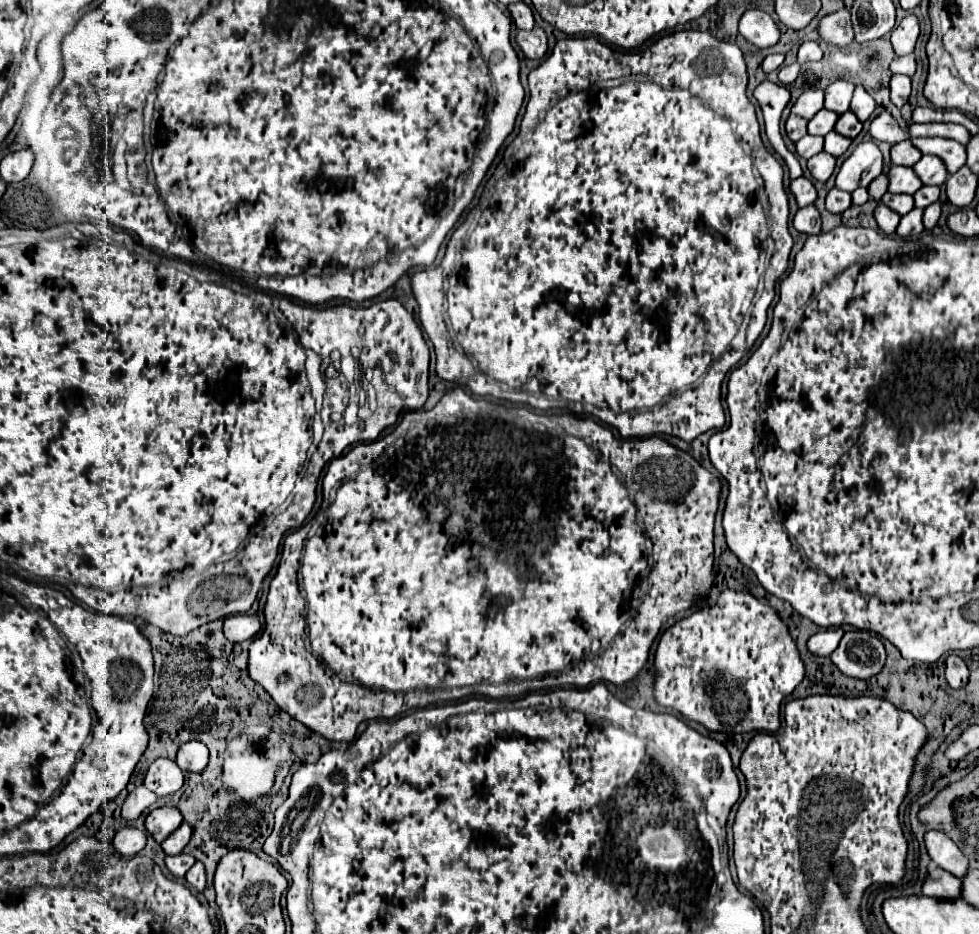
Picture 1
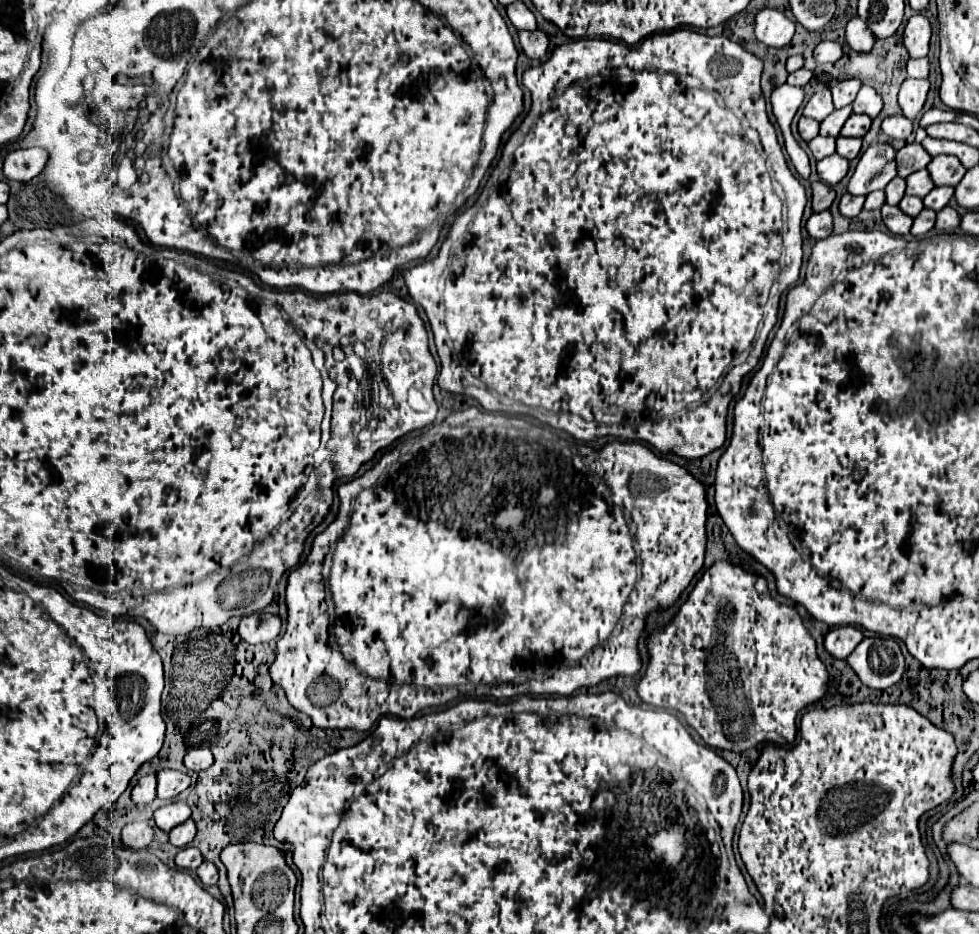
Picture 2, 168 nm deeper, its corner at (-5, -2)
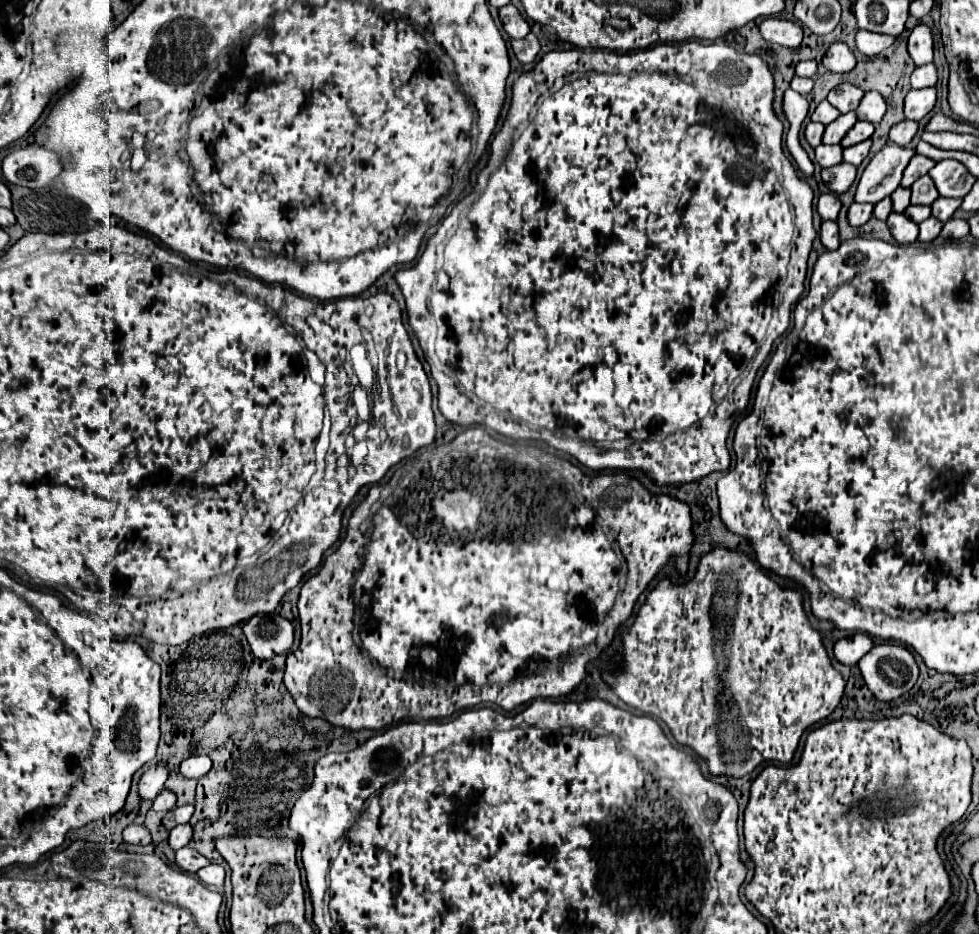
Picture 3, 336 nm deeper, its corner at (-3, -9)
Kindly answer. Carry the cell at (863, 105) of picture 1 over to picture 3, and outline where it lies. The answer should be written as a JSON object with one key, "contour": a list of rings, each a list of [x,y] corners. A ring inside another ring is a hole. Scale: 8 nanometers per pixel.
{"contour":[[[867,92],[857,108],[857,120],[867,120],[871,124],[879,124],[885,114],[885,100],[879,92]]]}

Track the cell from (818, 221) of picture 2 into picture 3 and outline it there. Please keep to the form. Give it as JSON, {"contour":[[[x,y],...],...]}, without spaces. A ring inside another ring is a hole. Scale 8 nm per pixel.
{"contour":[[[831,220],[821,222],[819,238],[821,238],[821,244],[823,244],[827,250],[835,250],[835,248],[839,246],[839,232],[837,232],[837,224],[835,224],[835,222],[831,222]]]}

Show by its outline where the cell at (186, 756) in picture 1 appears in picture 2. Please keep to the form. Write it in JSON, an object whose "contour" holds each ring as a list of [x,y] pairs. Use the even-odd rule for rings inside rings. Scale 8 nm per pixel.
{"contour":[[[199,747],[199,749],[191,749],[191,751],[185,755],[185,767],[187,767],[189,771],[195,771],[195,773],[209,769],[211,763],[213,763],[213,755],[211,755],[209,749],[201,749],[201,747]]]}

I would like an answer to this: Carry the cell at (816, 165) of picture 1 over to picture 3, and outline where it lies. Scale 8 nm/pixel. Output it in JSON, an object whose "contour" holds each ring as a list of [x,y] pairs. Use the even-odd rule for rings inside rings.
{"contour":[[[847,162],[821,170],[821,178],[823,178],[825,186],[835,194],[843,194],[853,184],[855,176],[857,176],[857,168]]]}

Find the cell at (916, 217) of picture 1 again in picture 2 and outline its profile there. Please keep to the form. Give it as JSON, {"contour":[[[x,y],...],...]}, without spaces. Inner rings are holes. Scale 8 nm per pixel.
{"contour":[[[923,209],[923,211],[915,217],[915,221],[913,221],[911,235],[919,237],[919,235],[929,233],[929,231],[935,227],[935,217],[937,217],[937,213],[935,213],[935,211],[931,211],[931,209]]]}

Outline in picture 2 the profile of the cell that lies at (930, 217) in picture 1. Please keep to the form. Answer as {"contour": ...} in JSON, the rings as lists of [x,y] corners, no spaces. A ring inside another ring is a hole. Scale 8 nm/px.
{"contour":[[[945,207],[943,211],[937,213],[937,223],[935,229],[937,231],[947,231],[947,229],[955,229],[961,223],[961,215],[953,209],[953,207]]]}

